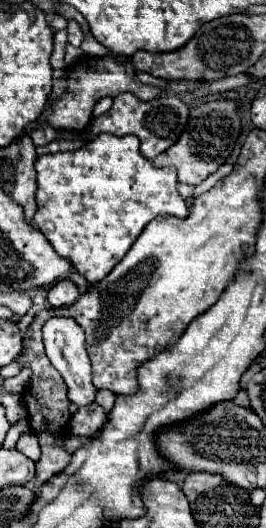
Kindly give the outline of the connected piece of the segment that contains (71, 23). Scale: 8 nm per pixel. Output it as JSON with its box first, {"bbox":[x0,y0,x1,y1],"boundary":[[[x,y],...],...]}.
{"bbox":[66,20,82,46],"boundary":[[[68,20],[66,30],[68,30],[68,42],[70,42],[72,46],[80,46],[80,44],[82,44],[82,30],[80,30],[78,22],[76,22],[76,20]]]}

